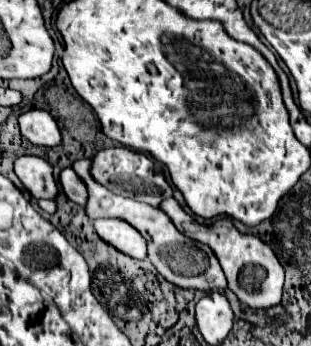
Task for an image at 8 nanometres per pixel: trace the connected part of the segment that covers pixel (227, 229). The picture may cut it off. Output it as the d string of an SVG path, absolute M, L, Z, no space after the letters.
M166 198L158 208L164 210L168 218L172 218L172 222L178 226L180 232L184 232L188 238L196 242L204 242L216 254L226 274L228 288L240 298L242 304L246 304L252 310L266 310L280 304L284 286L284 268L280 266L276 254L268 244L264 244L260 238L252 234L240 234L234 228L232 220L218 220L216 224L200 224L192 218L192 214L184 212L174 198Z

